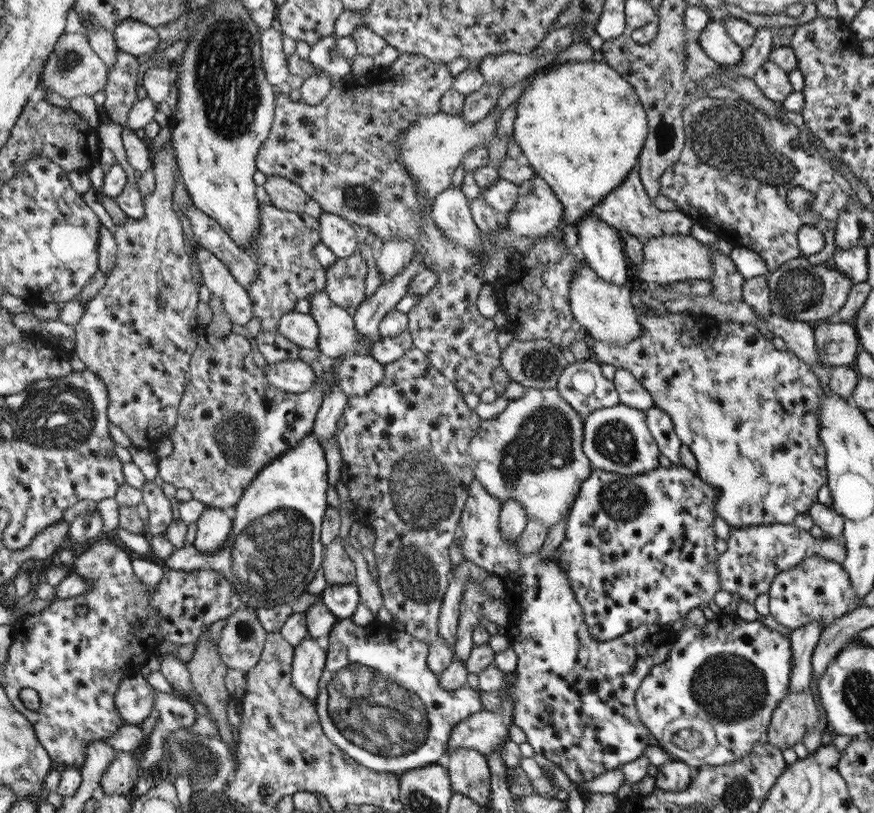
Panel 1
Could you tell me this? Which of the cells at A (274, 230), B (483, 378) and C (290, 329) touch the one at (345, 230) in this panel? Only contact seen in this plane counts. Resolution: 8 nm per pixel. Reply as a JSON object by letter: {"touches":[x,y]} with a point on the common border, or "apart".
{"A":{"touches":[321,228]},"B":{"touches":[335,215]},"C":"apart"}

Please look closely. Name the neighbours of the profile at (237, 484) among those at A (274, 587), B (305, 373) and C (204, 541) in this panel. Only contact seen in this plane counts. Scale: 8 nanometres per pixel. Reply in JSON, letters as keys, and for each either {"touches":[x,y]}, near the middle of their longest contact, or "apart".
{"A":{"touches":[266,466]},"B":{"touches":[293,392]},"C":{"touches":[214,507]}}

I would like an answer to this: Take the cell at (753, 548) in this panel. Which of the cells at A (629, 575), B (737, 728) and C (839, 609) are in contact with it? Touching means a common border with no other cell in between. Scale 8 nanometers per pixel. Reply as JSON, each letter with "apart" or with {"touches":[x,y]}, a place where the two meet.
{"A":{"touches":[717,572]},"B":{"touches":[744,619]},"C":{"touches":[801,561]}}

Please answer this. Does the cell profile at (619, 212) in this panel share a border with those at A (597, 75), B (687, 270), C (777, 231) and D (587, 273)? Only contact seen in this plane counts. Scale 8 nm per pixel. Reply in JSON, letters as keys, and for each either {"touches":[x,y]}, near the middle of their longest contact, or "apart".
{"A":{"touches":[612,190]},"B":{"touches":[667,234]},"C":{"touches":[686,215]},"D":"apart"}

